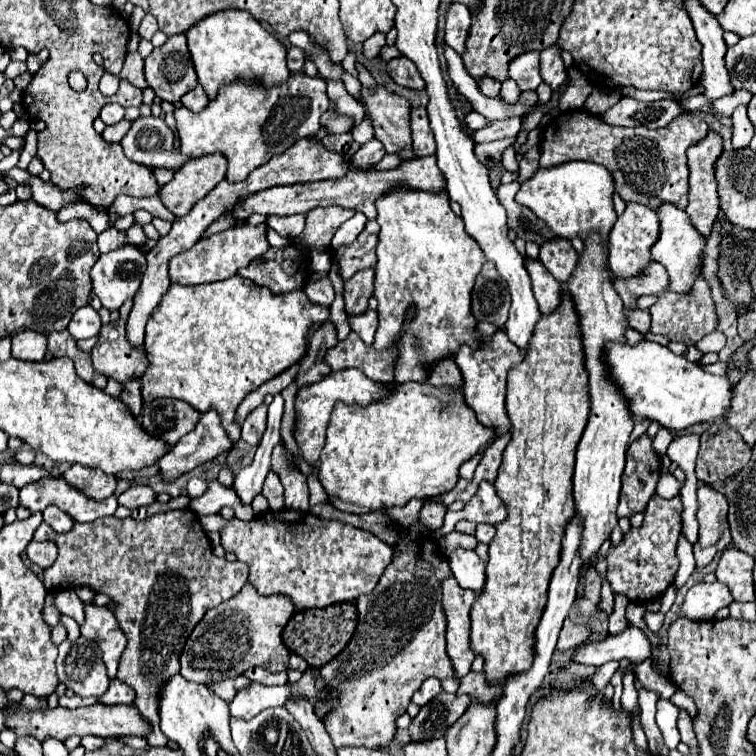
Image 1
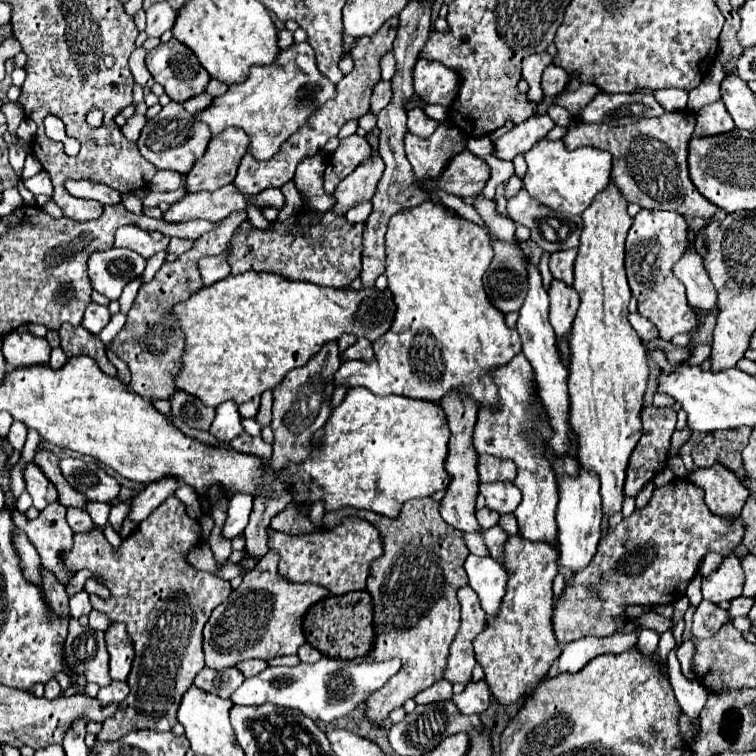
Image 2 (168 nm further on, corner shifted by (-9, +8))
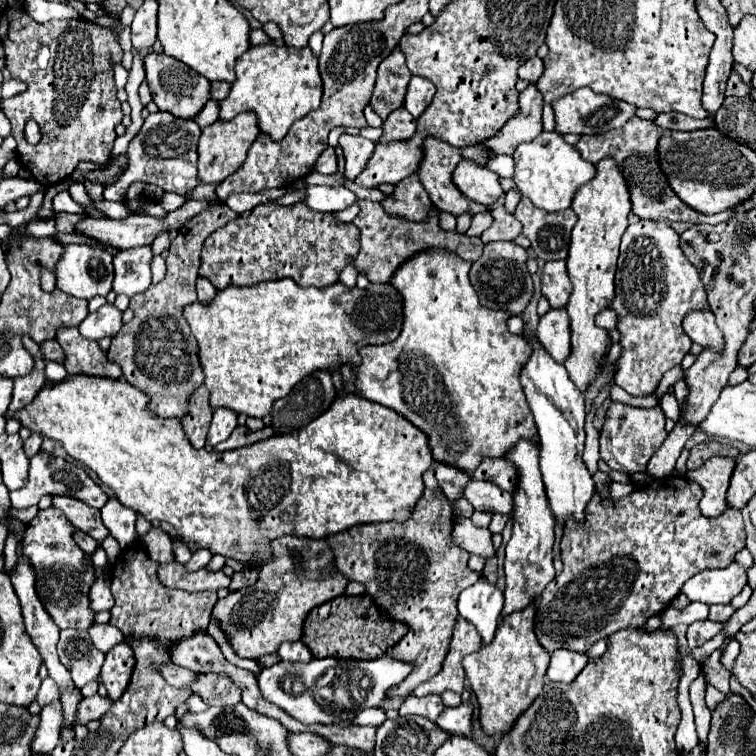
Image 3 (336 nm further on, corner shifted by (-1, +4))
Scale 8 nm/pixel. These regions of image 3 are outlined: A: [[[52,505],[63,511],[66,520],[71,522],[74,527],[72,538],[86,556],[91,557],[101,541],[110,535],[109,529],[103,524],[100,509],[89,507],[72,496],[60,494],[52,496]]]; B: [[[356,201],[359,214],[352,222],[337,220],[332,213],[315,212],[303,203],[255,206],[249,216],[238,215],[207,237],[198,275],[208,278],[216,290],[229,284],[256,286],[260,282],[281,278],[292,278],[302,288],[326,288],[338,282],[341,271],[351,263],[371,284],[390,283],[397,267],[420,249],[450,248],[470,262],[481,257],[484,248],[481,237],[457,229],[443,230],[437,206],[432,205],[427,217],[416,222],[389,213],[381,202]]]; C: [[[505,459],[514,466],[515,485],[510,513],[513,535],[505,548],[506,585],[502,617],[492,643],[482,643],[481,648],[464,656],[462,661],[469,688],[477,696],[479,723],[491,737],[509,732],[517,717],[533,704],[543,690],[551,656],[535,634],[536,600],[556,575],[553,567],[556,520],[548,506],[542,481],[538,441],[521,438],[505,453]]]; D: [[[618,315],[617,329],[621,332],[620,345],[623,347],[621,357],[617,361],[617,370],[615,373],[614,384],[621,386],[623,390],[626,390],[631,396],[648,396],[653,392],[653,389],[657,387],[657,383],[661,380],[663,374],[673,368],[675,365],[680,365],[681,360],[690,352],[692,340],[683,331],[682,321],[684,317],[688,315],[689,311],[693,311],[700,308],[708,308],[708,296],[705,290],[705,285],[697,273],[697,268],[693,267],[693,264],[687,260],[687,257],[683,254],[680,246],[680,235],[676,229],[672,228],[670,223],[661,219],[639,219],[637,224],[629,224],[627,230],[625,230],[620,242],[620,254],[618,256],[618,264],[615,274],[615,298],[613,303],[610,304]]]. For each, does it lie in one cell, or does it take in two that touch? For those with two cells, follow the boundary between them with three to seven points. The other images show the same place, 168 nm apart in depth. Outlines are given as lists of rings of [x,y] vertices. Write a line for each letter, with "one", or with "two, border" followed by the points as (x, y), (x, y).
A: two, border (74, 527), (85, 531), (99, 543)
B: two, border (351, 223), (359, 233), (359, 249), (352, 262)
C: two, border (535, 601), (531, 601), (521, 609), (502, 616)
D: one

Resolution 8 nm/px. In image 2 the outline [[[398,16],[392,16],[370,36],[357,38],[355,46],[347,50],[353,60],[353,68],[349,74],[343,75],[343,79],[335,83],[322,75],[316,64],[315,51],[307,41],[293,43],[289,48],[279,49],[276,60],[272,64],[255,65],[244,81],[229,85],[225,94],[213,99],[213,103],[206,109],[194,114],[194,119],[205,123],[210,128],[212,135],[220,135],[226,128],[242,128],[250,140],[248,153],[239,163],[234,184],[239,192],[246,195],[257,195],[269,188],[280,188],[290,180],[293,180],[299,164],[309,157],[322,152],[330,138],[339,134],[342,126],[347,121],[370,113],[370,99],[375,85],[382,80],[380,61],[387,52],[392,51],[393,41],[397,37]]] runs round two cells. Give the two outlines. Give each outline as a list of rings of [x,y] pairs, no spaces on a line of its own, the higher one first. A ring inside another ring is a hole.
[[[392,16],[374,34],[357,38],[355,46],[346,51],[353,60],[353,68],[349,74],[343,75],[343,79],[336,85],[336,95],[330,101],[321,104],[316,111],[313,111],[308,121],[305,121],[297,132],[294,132],[292,136],[289,136],[289,139],[285,140],[285,143],[281,144],[276,155],[264,161],[254,159],[253,155],[247,153],[241,159],[235,180],[232,182],[239,189],[239,192],[253,196],[269,188],[281,189],[285,183],[293,180],[299,164],[322,152],[322,148],[328,140],[336,137],[347,121],[354,118],[359,119],[370,113],[370,99],[373,90],[375,85],[382,80],[380,61],[387,52],[392,51],[393,41],[397,37],[398,22],[399,17]]]
[[[302,41],[298,44],[293,43],[289,48],[279,49],[272,64],[252,66],[244,81],[229,85],[225,94],[214,98],[213,103],[206,110],[194,114],[194,119],[205,123],[212,135],[220,135],[229,127],[242,128],[250,140],[248,153],[253,155],[254,159],[265,161],[276,155],[281,144],[297,132],[305,121],[308,121],[313,111],[333,99],[335,95],[336,84],[322,75],[316,64],[315,51],[307,41]]]

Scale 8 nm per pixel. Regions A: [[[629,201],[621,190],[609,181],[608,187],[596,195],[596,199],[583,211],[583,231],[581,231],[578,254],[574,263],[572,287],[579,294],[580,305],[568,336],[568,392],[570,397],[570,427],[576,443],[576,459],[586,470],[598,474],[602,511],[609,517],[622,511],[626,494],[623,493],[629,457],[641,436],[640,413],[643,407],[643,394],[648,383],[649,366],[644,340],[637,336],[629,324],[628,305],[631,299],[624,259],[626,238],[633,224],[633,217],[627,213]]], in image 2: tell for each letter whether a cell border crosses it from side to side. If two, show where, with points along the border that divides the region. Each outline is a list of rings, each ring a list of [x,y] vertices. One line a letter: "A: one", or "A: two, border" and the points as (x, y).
A: one

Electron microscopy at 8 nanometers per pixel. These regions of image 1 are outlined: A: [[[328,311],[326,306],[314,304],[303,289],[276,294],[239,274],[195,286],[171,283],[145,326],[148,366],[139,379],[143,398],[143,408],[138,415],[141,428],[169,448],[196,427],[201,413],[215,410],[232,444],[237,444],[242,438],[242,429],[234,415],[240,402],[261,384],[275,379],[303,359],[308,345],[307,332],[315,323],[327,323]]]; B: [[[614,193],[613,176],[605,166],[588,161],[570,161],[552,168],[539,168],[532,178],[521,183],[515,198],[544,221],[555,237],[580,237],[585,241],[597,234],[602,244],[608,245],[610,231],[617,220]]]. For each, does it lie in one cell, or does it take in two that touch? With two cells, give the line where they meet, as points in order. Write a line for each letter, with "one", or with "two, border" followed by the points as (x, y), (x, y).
A: two, border (143, 403), (155, 397), (176, 397), (187, 401), (200, 413)
B: one

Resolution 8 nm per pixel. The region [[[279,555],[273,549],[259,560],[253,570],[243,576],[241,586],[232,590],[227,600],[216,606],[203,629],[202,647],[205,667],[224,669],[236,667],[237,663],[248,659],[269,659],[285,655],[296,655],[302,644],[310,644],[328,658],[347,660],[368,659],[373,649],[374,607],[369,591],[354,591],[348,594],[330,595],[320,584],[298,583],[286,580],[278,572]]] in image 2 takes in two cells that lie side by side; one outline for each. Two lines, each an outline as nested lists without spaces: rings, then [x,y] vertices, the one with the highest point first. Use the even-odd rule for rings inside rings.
[[[269,549],[269,553],[258,561],[257,566],[243,576],[241,586],[236,590],[232,590],[227,600],[215,607],[203,629],[202,647],[205,667],[224,669],[236,667],[237,663],[248,659],[267,661],[288,654],[296,655],[297,649],[302,644],[306,644],[303,620],[307,611],[320,600],[329,597],[330,593],[327,588],[322,587],[320,584],[286,580],[278,572],[278,559],[278,553],[273,549]]]
[[[354,591],[348,594],[330,595],[309,608],[303,620],[306,643],[328,658],[347,660],[368,659],[373,649],[374,607],[369,591]]]

